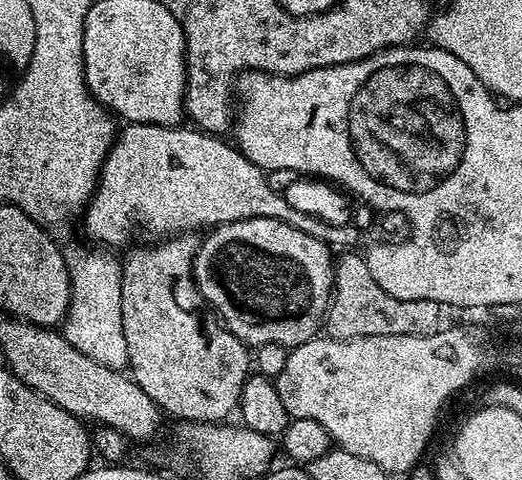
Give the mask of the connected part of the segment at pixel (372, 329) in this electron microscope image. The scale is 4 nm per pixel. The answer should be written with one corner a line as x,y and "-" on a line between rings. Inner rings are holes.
346,254
337,259
334,268
334,291
330,294
330,307
326,310
324,330
332,338
367,338
368,336
436,336
440,332
451,329
451,307
440,300
396,300
396,296
388,296
376,280
372,280
372,272
368,272
365,257
359,254

